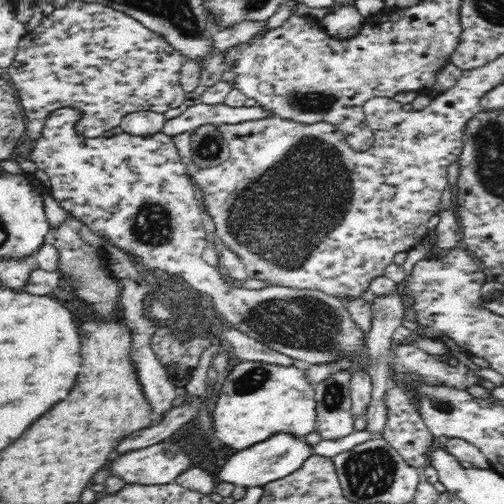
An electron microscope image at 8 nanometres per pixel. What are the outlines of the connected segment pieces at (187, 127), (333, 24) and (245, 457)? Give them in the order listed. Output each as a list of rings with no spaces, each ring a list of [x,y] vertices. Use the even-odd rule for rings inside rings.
[[[199,103],[189,106],[186,111],[175,118],[166,119],[161,132],[173,137],[188,131],[194,131],[198,126],[202,125],[236,124],[270,116],[272,114],[269,114],[265,108],[257,104],[252,107],[246,107],[245,105],[241,107],[230,107],[226,103],[215,105]]]
[[[338,3],[331,8],[319,23],[327,34],[346,38],[360,32],[367,18],[356,9],[355,5]]]
[[[280,432],[280,434],[270,436],[268,440],[249,445],[248,448],[232,454],[220,468],[218,480],[247,488],[252,488],[252,486],[263,487],[268,482],[284,478],[284,476],[296,472],[303,465],[303,462],[312,455],[312,449],[313,446],[306,443],[304,437],[298,438],[293,434],[289,434],[289,432]]]

